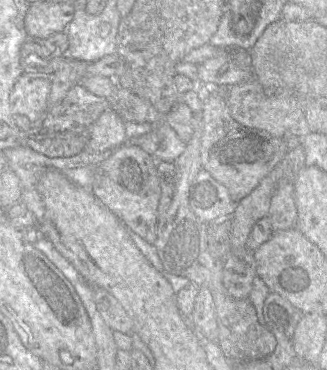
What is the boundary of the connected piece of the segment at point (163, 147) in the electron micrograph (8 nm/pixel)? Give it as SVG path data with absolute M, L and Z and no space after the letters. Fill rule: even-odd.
M163 120L155 126L147 123L125 122L127 145L139 146L157 161L175 162L186 144Z

